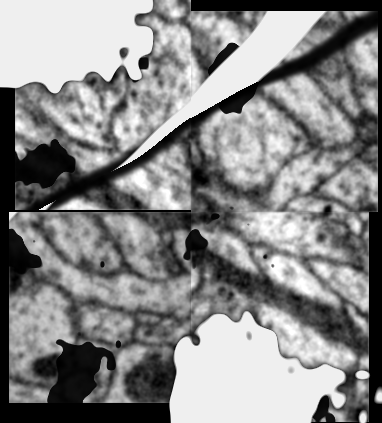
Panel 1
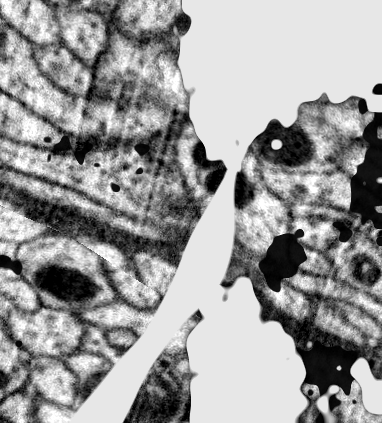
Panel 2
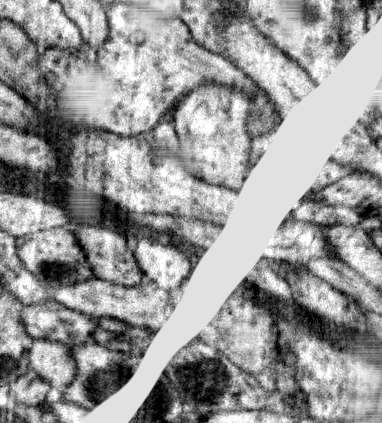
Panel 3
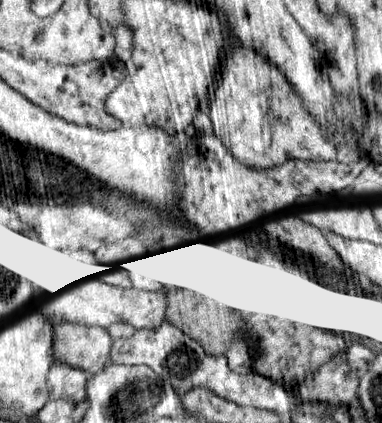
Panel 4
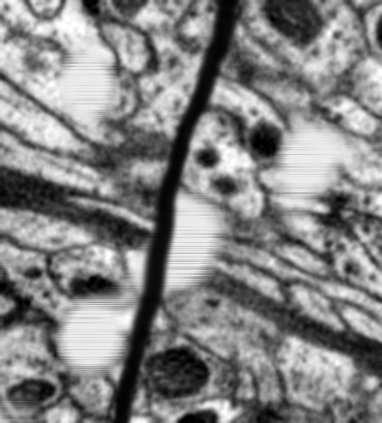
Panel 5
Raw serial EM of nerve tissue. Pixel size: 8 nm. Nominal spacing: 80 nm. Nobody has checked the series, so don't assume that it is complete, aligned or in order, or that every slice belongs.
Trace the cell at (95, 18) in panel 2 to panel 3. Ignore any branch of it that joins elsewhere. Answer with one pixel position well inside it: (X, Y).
(80, 7)

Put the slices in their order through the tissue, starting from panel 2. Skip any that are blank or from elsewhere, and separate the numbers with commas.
2, 5, 3, 1, 4

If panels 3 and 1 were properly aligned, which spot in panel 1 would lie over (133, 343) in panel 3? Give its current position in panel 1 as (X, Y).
(161, 334)

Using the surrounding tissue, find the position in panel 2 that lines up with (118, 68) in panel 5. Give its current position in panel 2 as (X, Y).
(63, 43)

